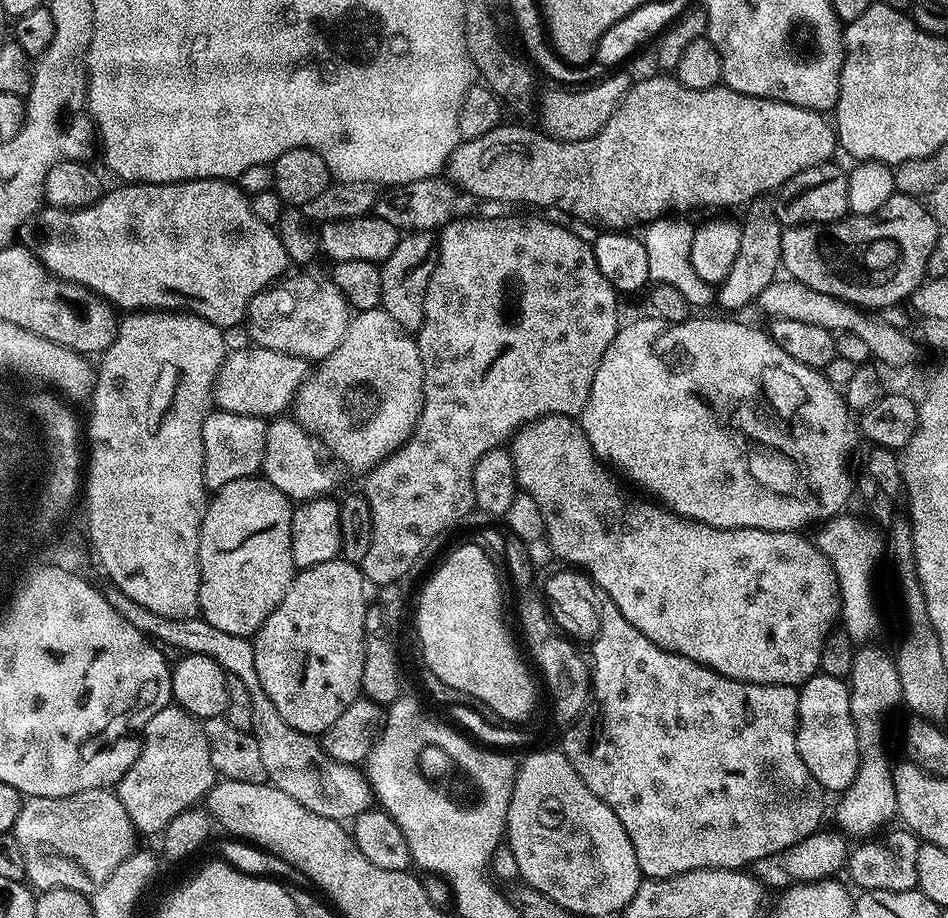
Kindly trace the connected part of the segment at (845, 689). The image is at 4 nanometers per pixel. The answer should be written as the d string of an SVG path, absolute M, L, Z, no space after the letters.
M817 674L799 685L798 691L800 694L798 698L798 718L796 719L798 754L802 758L802 762L806 762L806 770L810 770L810 774L814 774L816 781L824 787L825 793L842 794L850 786L850 782L854 782L854 774L860 765L858 738L850 710L849 685L844 680L839 680L833 676Z

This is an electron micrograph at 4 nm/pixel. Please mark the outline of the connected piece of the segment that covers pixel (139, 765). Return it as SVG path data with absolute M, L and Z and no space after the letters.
M169 706L158 710L142 729L144 745L136 752L136 761L115 785L122 806L137 833L148 836L163 833L166 825L188 808L195 808L218 783L218 773L210 762L210 746L201 721L186 709Z

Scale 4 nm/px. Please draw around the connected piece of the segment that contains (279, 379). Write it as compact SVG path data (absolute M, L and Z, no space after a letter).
M247 346L237 352L229 351L216 374L212 386L215 407L222 412L276 418L284 407L296 399L296 392L310 372L309 361L259 346Z

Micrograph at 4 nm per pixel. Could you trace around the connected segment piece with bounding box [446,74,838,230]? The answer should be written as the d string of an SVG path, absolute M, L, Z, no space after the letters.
M661 74L649 80L637 80L628 93L624 95L620 106L614 110L612 117L602 126L596 136L585 140L558 140L543 131L535 132L532 128L523 128L520 124L501 123L499 127L482 134L473 140L464 140L452 151L452 157L446 165L446 176L461 193L469 192L480 200L501 200L504 204L533 204L533 209L544 210L551 204L557 204L564 212L585 220L588 224L597 224L600 230L632 230L635 224L647 226L653 220L667 217L669 214L688 214L691 208L732 208L735 204L747 206L757 198L767 197L775 193L794 174L802 174L802 170L810 170L810 166L827 164L838 152L836 129L827 115L813 112L810 108L799 108L793 104L784 104L780 100L767 100L761 96L751 96L735 92L727 86L717 86L706 90L690 90L682 86L679 80L668 74Z

